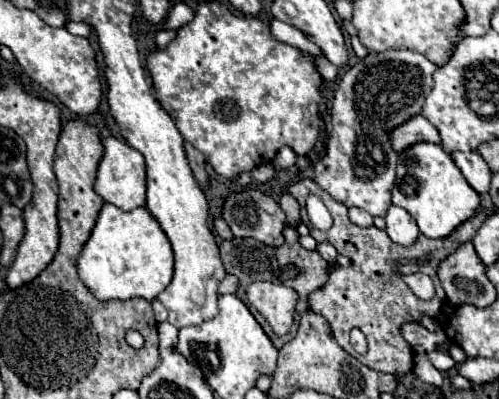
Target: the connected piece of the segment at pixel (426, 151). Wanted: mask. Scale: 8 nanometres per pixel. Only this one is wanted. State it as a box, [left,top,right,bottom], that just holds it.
[391,141,479,239]

